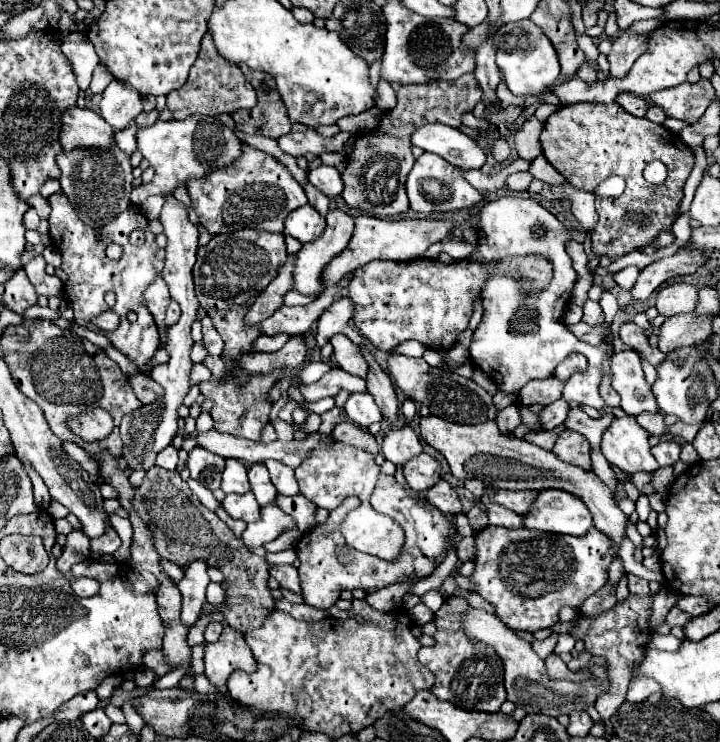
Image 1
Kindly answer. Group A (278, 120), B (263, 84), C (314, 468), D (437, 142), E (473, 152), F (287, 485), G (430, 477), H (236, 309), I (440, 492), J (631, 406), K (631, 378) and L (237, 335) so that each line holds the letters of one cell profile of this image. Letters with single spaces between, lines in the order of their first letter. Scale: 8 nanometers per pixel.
A B
C
D E
F
G
H L
I
J K

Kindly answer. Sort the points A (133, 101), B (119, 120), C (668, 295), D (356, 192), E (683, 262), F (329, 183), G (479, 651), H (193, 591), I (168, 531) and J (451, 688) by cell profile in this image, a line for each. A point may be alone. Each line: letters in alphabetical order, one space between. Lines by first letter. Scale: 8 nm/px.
A B
C
D
E
F
G J
H
I

